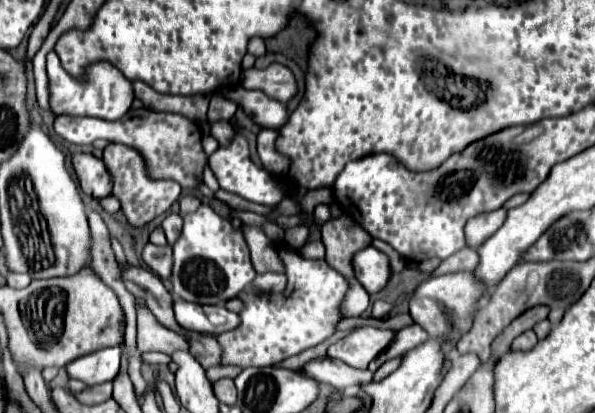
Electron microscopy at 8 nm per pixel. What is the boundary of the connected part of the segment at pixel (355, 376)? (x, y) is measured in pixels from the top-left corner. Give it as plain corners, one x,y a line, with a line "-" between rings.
320,357
316,361
310,361
302,367
312,379
320,381
320,383
330,383
336,389
348,389
348,387
360,387
372,381
374,373
370,369
362,371
362,369
354,369
338,359
330,359
330,357

